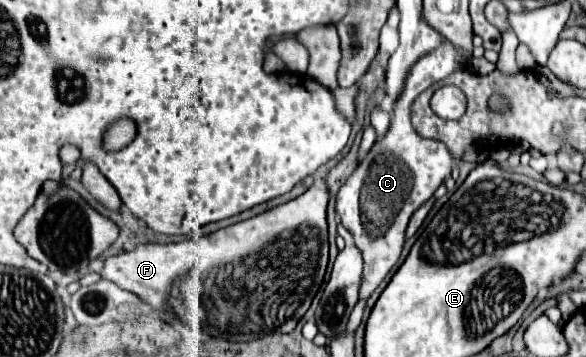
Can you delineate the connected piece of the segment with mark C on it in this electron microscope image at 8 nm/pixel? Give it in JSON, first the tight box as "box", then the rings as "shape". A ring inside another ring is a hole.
{"box":[336,40,464,298],"shape":[[[450,40],[418,58],[418,62],[408,70],[404,88],[396,98],[388,132],[374,142],[370,152],[358,162],[356,170],[336,194],[336,214],[340,216],[340,224],[354,236],[354,242],[364,256],[360,298],[368,298],[398,262],[410,216],[428,198],[432,198],[436,188],[452,172],[454,156],[446,144],[440,140],[426,140],[410,126],[410,106],[422,90],[430,88],[438,80],[448,78],[462,66],[464,60]]]}

